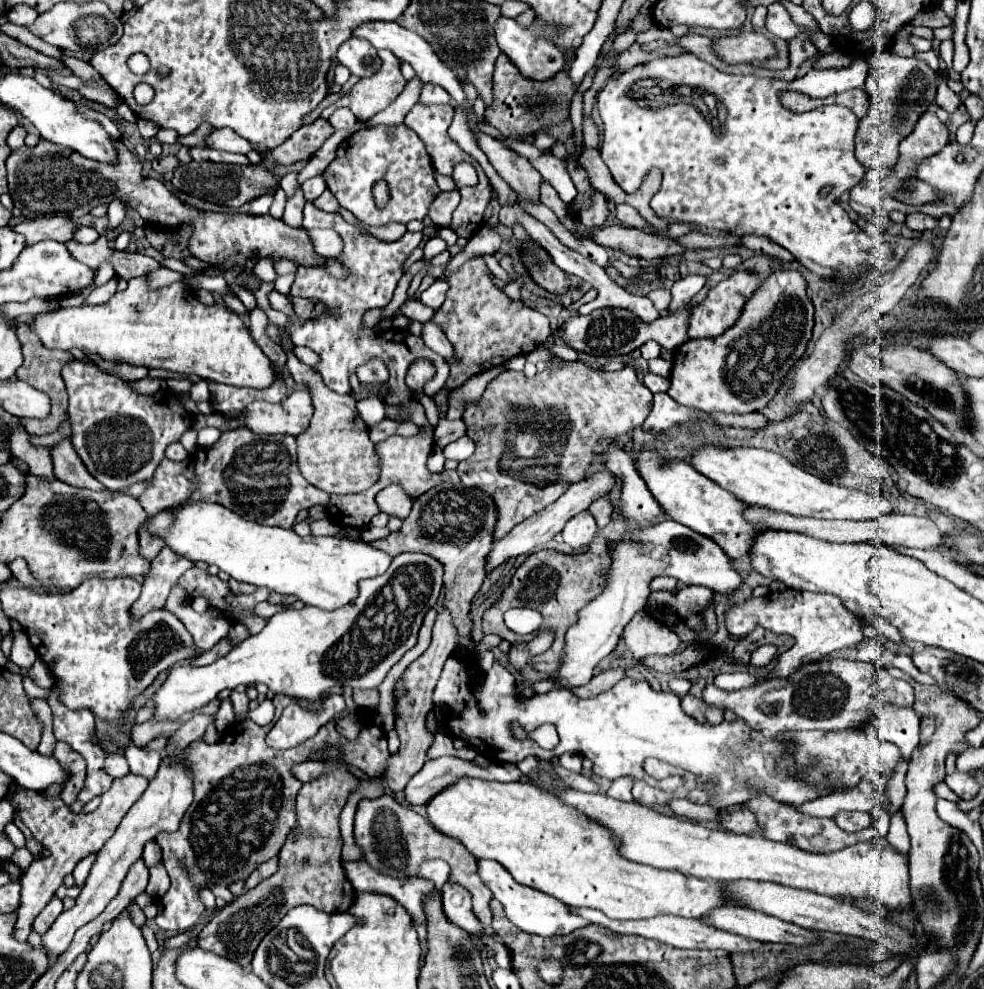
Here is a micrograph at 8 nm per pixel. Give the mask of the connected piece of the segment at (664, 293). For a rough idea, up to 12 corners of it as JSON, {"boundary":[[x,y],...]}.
{"boundary":[[665,288],[649,292],[657,310],[667,310],[671,292]]}

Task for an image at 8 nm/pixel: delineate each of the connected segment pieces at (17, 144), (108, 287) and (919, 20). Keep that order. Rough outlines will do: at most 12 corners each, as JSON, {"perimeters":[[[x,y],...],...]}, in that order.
{"perimeters":[[[15,126],[9,132],[7,144],[15,150],[23,146],[27,130]],[[117,278],[95,288],[85,304],[105,304],[117,288]],[[941,8],[921,10],[910,24],[914,27],[953,26]]]}

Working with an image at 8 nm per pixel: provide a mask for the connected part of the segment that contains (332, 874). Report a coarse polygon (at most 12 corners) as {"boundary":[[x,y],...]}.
{"boundary":[[325,766],[297,796],[279,870],[227,904],[199,946],[239,966],[299,904],[347,912],[339,814],[359,780]]}

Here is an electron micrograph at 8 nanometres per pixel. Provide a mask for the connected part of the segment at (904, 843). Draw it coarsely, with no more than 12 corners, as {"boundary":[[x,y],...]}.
{"boundary":[[893,814],[887,840],[909,852],[909,834],[901,814]]}

